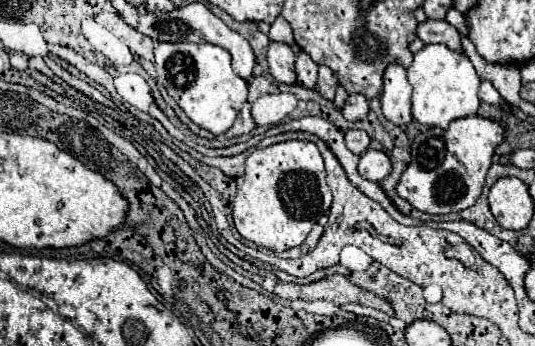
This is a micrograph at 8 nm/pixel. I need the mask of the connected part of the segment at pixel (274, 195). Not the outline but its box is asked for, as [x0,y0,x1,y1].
[232,140,332,252]

